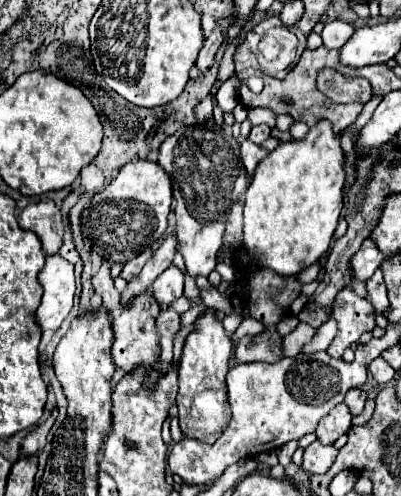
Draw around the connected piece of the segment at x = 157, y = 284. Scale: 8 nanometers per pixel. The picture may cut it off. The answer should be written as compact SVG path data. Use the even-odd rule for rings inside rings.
M170 266L166 272L162 272L152 284L152 296L162 308L168 308L174 300L178 300L182 296L182 290L184 274L176 266Z

